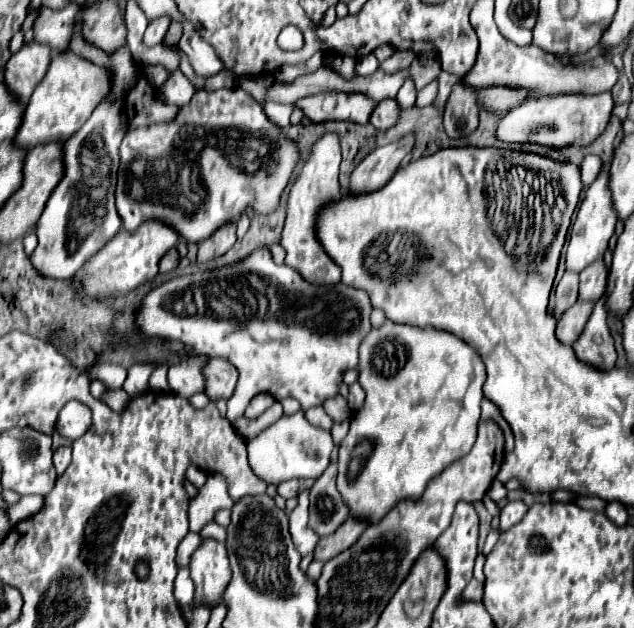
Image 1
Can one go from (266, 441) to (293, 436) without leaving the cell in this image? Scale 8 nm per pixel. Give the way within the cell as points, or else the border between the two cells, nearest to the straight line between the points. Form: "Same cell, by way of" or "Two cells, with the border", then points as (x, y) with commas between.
Same cell, by way of (285, 428)

